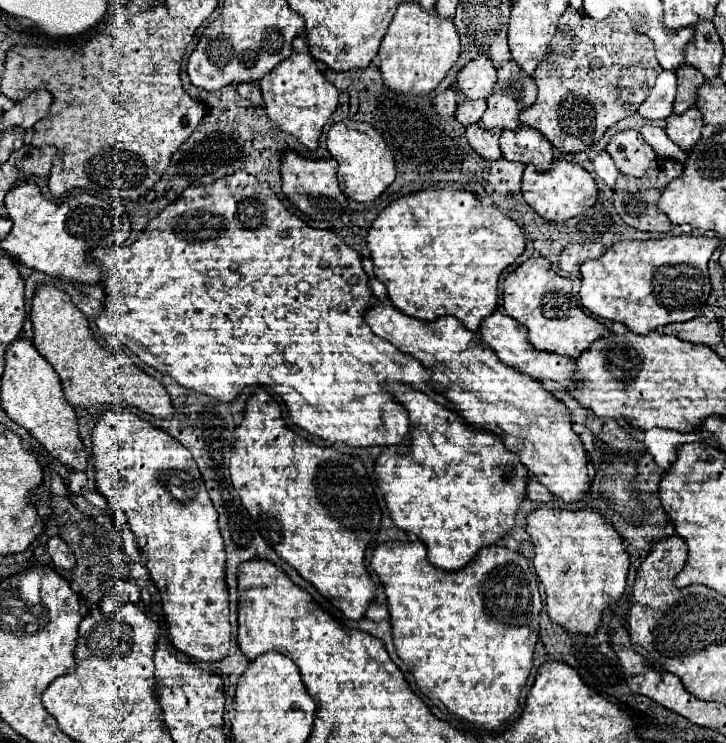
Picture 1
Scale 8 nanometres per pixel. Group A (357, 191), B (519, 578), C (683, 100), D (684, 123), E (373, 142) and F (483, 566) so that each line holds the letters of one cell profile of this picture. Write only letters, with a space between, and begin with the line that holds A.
A E
B F
C
D

